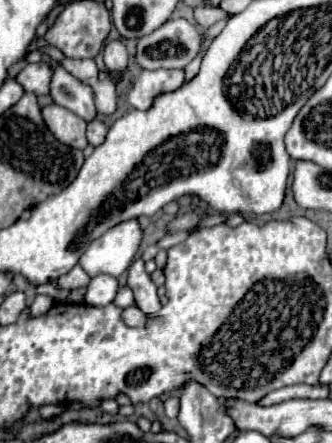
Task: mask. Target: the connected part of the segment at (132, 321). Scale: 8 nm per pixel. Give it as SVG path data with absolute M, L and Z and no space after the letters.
M134 305L134 307L126 307L122 309L122 321L128 325L128 327L138 327L144 323L144 313Z

